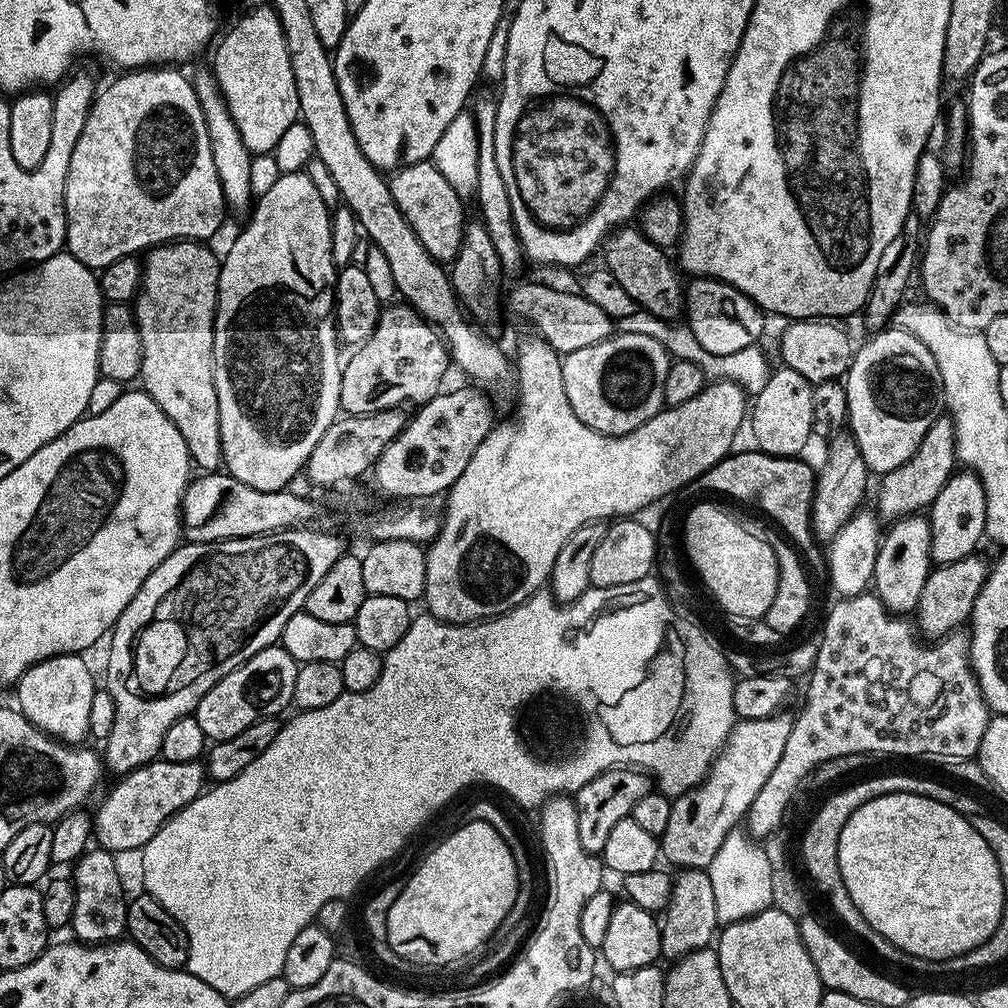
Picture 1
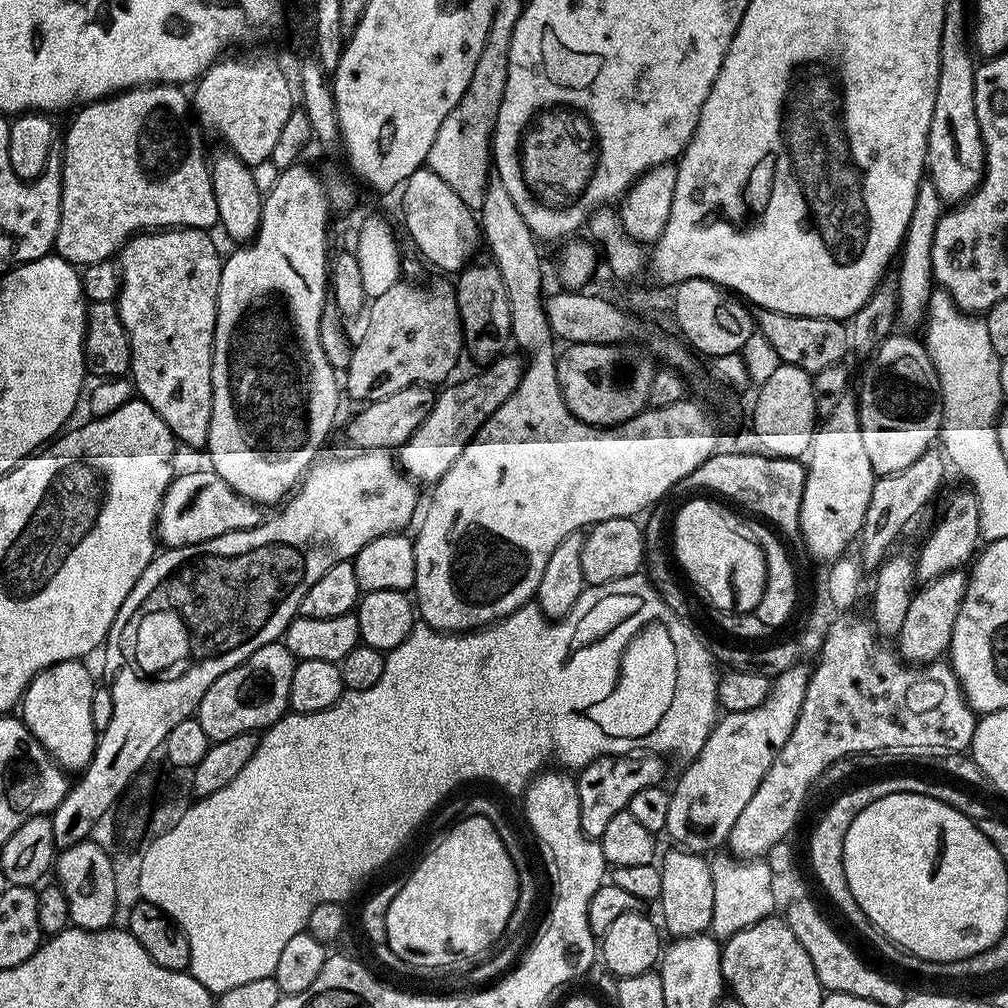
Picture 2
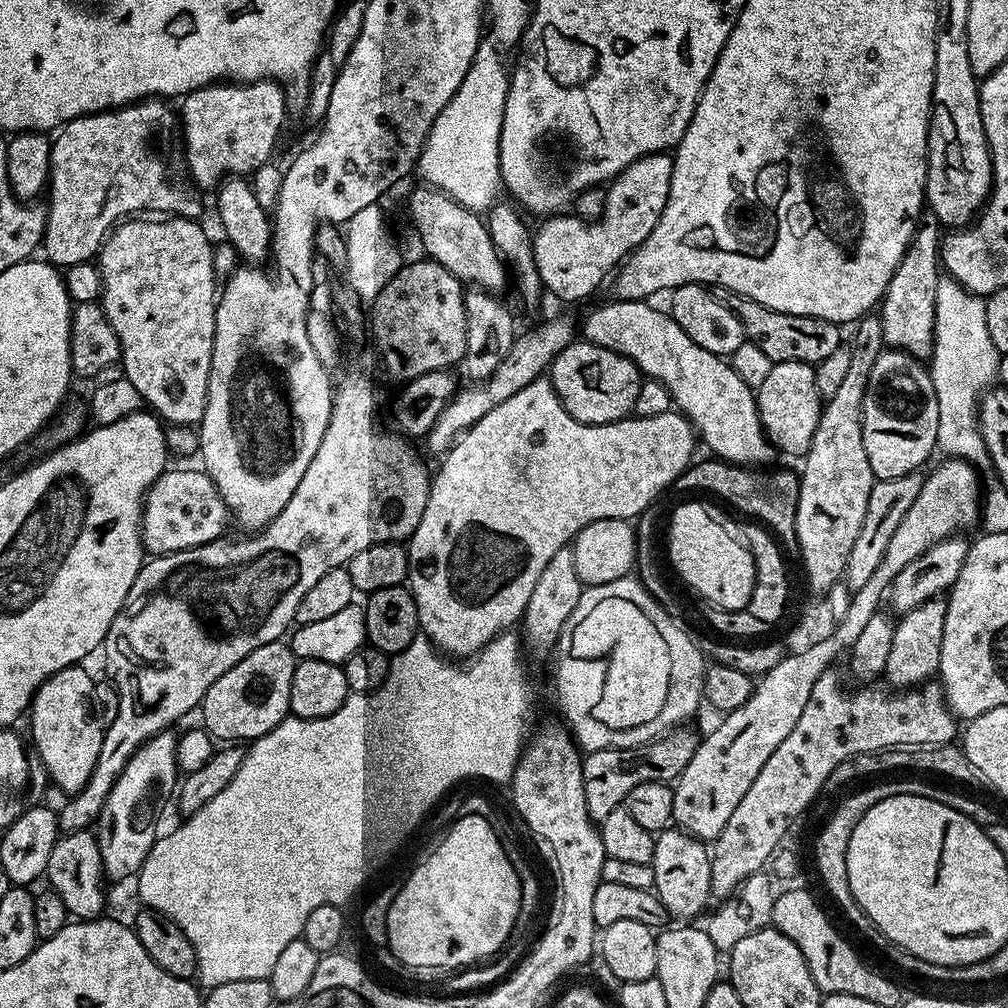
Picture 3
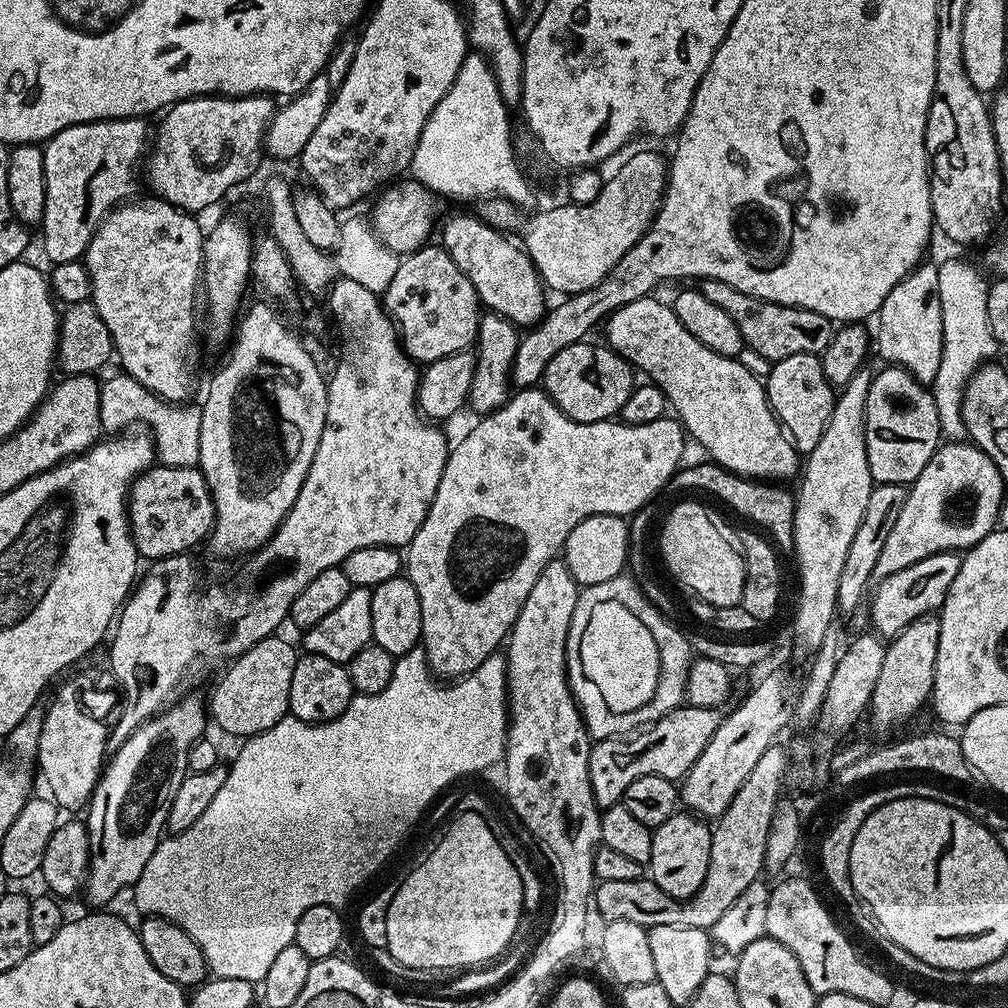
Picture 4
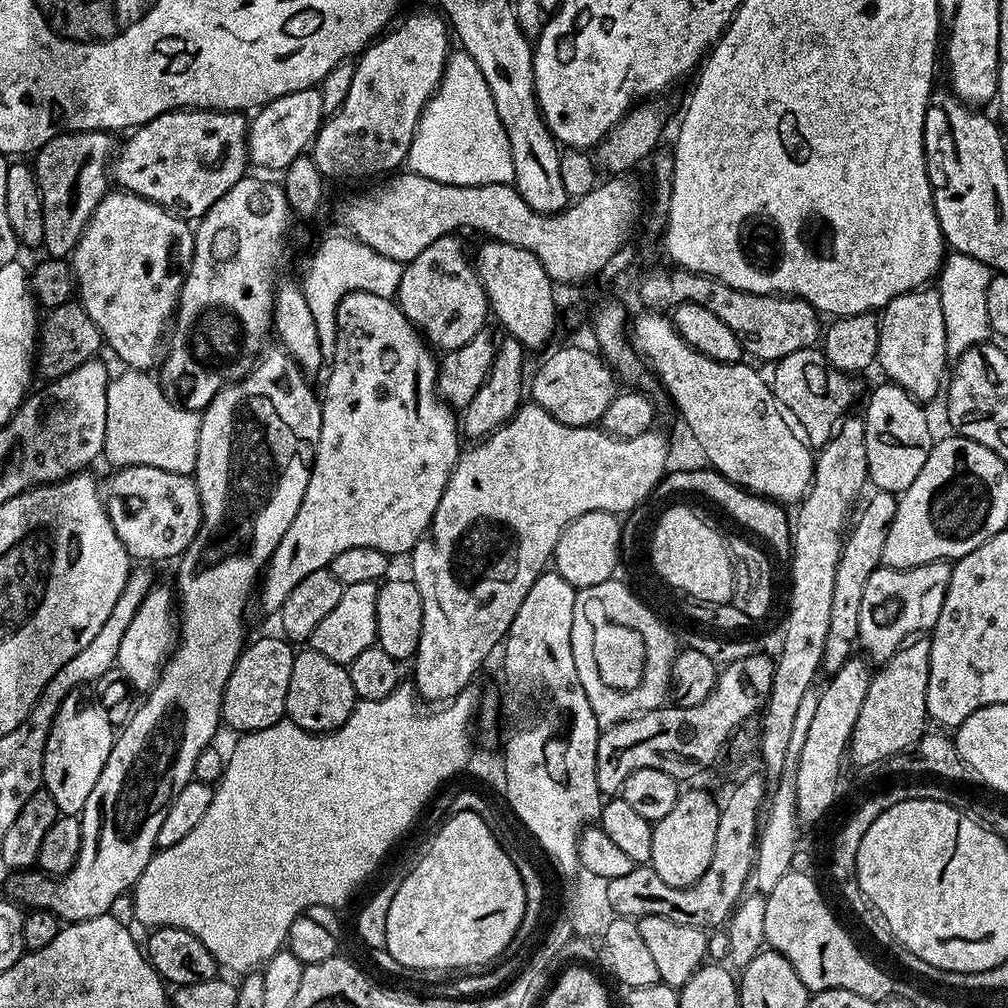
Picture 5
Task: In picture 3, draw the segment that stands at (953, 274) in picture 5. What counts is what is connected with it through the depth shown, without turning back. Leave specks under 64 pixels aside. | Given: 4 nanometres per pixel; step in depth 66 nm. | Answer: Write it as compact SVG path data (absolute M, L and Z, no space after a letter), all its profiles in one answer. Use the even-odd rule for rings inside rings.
M941 275L938 302L934 306L934 342L930 357L934 394L938 394L937 449L944 451L945 457L963 458L980 470L990 464L980 433L980 401L997 383L1002 355L990 338L984 301L985 297L975 296L953 276Z

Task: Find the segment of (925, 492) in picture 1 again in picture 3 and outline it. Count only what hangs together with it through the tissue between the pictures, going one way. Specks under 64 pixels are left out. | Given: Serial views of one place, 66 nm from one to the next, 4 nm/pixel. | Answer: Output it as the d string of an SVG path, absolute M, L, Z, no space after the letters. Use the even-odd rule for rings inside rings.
M923 471L902 474L902 478L876 480L870 490L870 502L866 502L866 518L862 518L862 530L858 530L858 539L850 550L848 565L844 567L843 579L853 593L863 593L866 581L878 570L882 562L882 554L886 554L886 546L890 546L890 538L894 538L894 530L906 518L906 510L914 506L914 498L922 491L925 473Z

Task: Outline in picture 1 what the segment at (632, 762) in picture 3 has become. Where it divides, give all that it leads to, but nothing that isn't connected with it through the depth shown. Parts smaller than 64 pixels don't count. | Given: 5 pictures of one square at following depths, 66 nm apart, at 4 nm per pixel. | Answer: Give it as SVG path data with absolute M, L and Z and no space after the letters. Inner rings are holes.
M632 766L612 768L586 782L586 786L582 786L574 794L578 810L578 842L582 842L587 852L603 853L610 830L614 830L614 825L618 822L629 819L638 798L646 798L646 794L653 791L653 788L653 781L643 771Z

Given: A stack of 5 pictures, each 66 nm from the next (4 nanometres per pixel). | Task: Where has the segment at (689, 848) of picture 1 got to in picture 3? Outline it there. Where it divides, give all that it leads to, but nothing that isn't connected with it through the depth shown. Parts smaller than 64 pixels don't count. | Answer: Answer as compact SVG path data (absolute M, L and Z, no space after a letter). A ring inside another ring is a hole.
M837 630L830 634L824 642L811 647L803 654L788 652L778 662L778 666L774 666L755 681L748 701L742 706L738 706L738 710L727 713L721 719L724 721L705 740L703 737L697 743L694 758L690 758L690 762L686 762L686 770L682 770L682 774L676 777L672 789L674 794L672 818L675 827L705 842L711 842L718 834L722 834L722 826L726 826L730 814L734 814L738 802L742 802L746 790L750 790L750 785L754 783L754 778L758 778L758 770L762 770L762 766L766 766L766 758L770 758L770 754L774 754L774 750L778 750L780 743L790 735L790 730L794 730L794 726L798 726L798 718L802 718L802 710L806 707L806 702L810 702L810 690L814 690L814 682L818 682L820 675L833 667L832 659L839 652L847 653L854 646L854 642L858 642L858 631Z

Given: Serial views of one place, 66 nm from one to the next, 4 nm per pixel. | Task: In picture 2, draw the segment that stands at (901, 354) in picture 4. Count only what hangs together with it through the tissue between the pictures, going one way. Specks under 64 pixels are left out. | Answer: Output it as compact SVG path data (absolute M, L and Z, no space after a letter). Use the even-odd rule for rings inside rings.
M930 178L921 180L918 194L914 194L914 211L910 213L910 226L906 226L904 243L898 254L898 260L901 260L900 272L895 275L898 282L897 313L901 325L919 325L927 313L930 294L934 290L932 279L934 233L938 231L938 222L945 211L944 199L940 197L938 190L934 190L934 182Z

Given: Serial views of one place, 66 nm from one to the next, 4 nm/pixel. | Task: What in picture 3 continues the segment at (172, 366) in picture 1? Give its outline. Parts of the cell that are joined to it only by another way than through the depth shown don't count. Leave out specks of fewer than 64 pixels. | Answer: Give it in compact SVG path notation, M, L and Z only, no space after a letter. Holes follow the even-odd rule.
M169 215L167 218L125 218L104 237L104 244L98 253L98 267L102 278L102 286L104 287L104 291L100 294L99 303L104 305L104 313L106 318L110 318L110 326L114 326L114 334L118 334L120 364L122 369L124 368L124 372L122 372L123 379L130 381L134 386L134 390L138 390L141 401L161 421L167 422L172 426L196 426L199 425L200 420L203 418L206 410L206 398L208 397L212 351L214 350L216 302L218 299L216 257L214 255L214 244L208 241L208 236L204 233L203 226L196 223L200 222L186 216L174 215Z

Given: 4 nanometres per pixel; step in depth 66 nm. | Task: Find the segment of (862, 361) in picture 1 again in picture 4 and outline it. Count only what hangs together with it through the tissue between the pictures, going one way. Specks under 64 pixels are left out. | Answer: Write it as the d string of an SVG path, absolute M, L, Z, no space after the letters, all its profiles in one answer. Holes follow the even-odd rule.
M884 366L872 377L870 394L866 398L866 458L876 484L911 486L926 470L926 462L940 447L942 437L938 422L938 406L931 391L920 384L904 368Z

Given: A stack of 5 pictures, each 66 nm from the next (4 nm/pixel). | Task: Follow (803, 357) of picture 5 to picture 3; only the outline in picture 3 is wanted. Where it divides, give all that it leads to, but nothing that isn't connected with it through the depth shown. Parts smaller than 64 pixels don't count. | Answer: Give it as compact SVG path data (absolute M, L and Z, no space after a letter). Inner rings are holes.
M778 362L769 367L769 372L755 389L756 405L764 431L777 449L789 452L797 458L807 453L814 438L814 430L820 421L822 398L816 389L816 370L806 362Z

